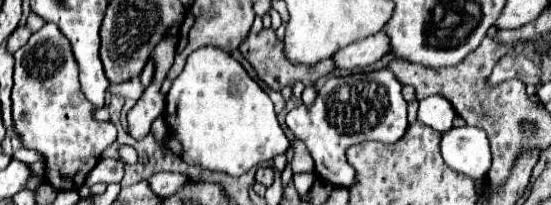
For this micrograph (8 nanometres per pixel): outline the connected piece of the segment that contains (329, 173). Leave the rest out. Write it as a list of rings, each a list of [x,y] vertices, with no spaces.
[[[388,69],[332,77],[318,91],[318,97],[310,109],[306,105],[300,105],[286,115],[286,125],[300,141],[306,143],[316,165],[314,169],[318,175],[322,175],[322,179],[334,185],[350,187],[350,183],[354,183],[354,169],[344,155],[350,145],[368,139],[396,143],[406,133],[408,121],[402,85]]]

